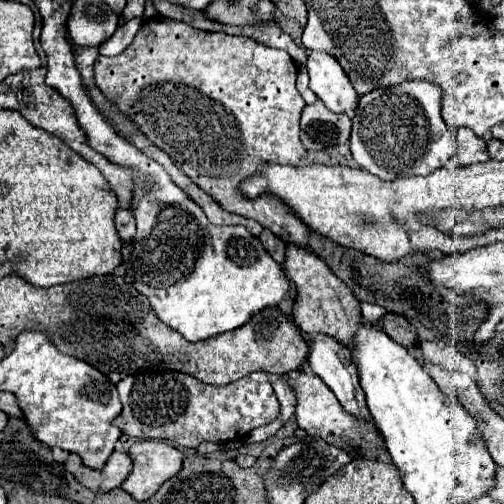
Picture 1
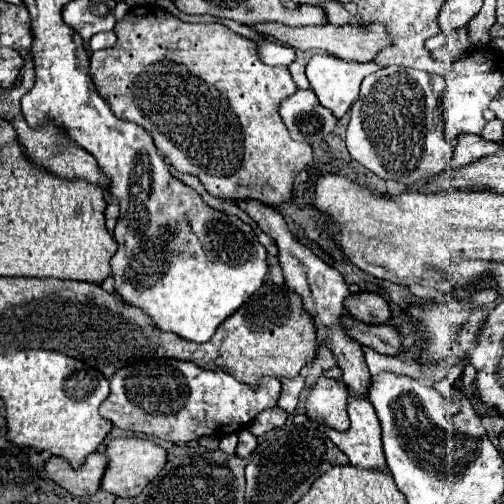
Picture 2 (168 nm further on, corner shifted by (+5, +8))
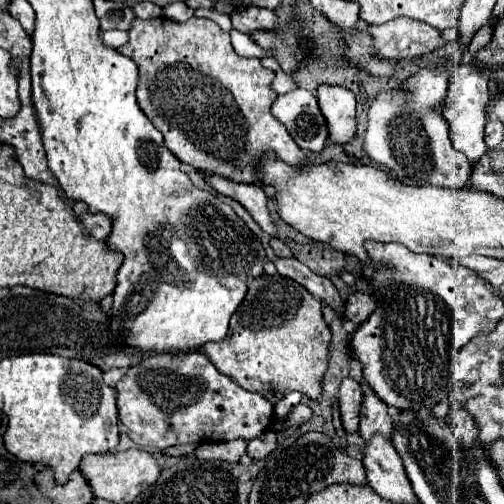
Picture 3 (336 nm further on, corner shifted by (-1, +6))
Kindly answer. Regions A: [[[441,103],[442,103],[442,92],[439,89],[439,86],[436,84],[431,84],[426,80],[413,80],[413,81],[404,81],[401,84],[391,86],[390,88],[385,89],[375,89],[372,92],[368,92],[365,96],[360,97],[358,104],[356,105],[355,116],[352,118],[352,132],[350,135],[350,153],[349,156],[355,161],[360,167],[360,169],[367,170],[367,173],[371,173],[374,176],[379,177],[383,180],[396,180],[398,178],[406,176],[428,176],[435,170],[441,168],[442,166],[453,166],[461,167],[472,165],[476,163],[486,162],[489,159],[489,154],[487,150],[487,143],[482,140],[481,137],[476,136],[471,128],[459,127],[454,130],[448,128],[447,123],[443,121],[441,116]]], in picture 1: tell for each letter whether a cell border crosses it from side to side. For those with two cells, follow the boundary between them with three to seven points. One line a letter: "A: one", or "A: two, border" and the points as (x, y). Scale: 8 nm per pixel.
A: two, border (453, 130), (455, 150), (448, 160), (448, 164)

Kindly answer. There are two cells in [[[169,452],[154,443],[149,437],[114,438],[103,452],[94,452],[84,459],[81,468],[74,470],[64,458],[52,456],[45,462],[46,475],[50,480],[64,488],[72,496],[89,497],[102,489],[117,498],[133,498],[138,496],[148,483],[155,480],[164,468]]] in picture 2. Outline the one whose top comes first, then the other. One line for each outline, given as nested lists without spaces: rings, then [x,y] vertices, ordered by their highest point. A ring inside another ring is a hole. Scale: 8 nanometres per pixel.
[[[141,436],[114,438],[102,453],[106,455],[107,465],[100,489],[124,499],[138,496],[148,483],[155,480],[169,456],[169,452],[156,445],[153,439]]]
[[[94,452],[84,459],[81,468],[74,470],[64,458],[52,456],[45,462],[46,475],[72,496],[89,497],[98,493],[107,459],[102,452]]]

